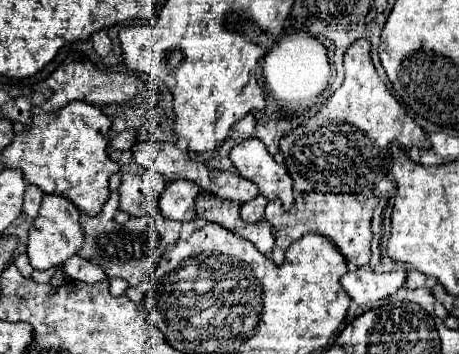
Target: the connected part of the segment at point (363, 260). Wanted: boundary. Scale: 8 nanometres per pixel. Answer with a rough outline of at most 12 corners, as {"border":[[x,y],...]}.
{"border":[[299,194],[289,212],[269,202],[271,260],[303,234],[329,238],[353,268],[371,260],[379,198]]}

